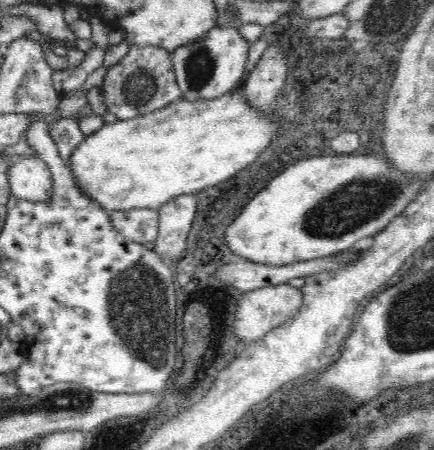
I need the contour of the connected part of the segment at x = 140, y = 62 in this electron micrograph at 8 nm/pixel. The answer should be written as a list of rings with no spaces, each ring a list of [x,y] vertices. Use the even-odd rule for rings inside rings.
[[[130,45],[126,56],[112,65],[101,85],[107,111],[118,119],[134,119],[155,112],[183,98],[172,55],[158,46]]]

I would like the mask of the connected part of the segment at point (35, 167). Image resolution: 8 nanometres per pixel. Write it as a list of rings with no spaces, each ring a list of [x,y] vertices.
[[[32,149],[30,155],[11,161],[8,181],[10,181],[11,196],[17,199],[46,202],[51,200],[52,172],[46,161]]]

